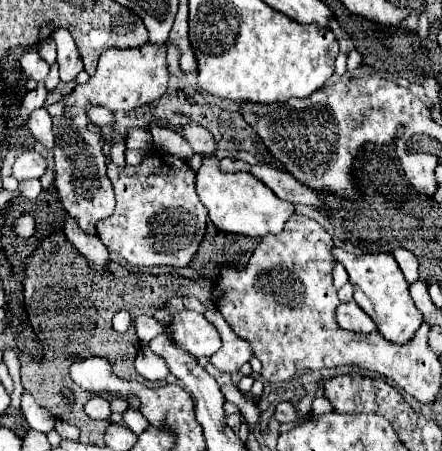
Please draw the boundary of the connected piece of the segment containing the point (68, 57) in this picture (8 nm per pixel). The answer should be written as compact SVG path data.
M58 27L52 33L52 39L56 41L56 47L58 47L60 81L68 83L68 81L72 81L82 71L82 59L78 55L78 47L76 47L72 35L64 27Z

